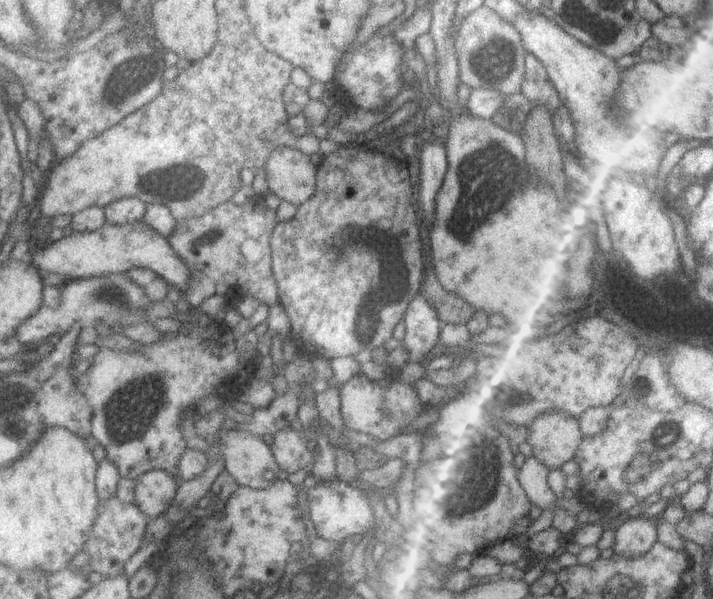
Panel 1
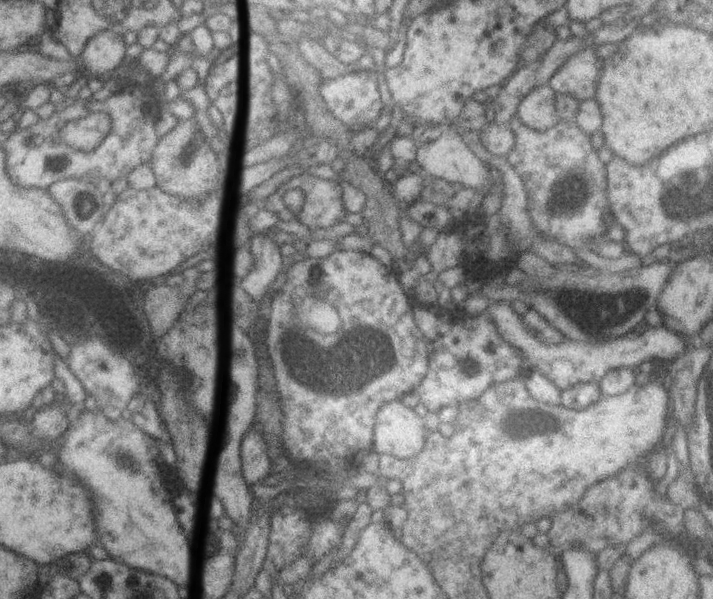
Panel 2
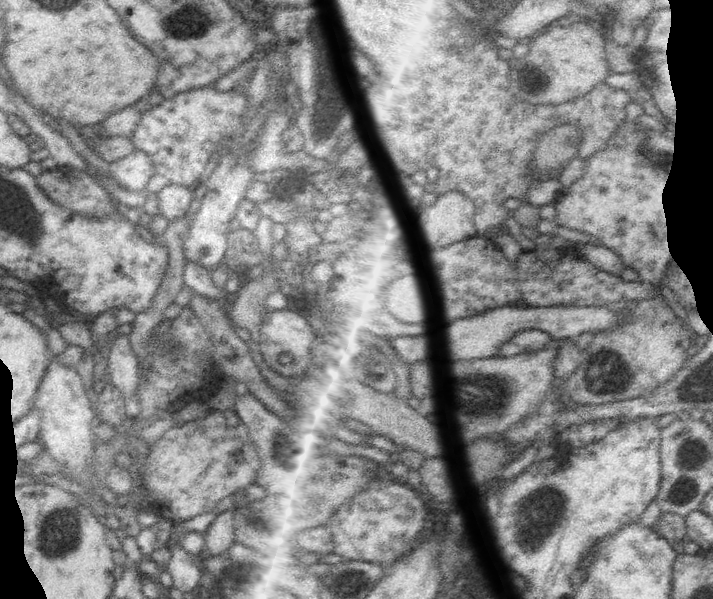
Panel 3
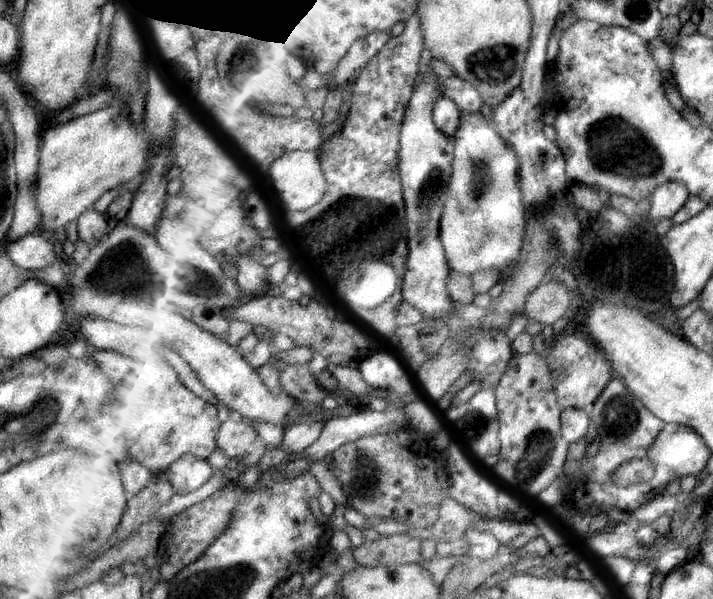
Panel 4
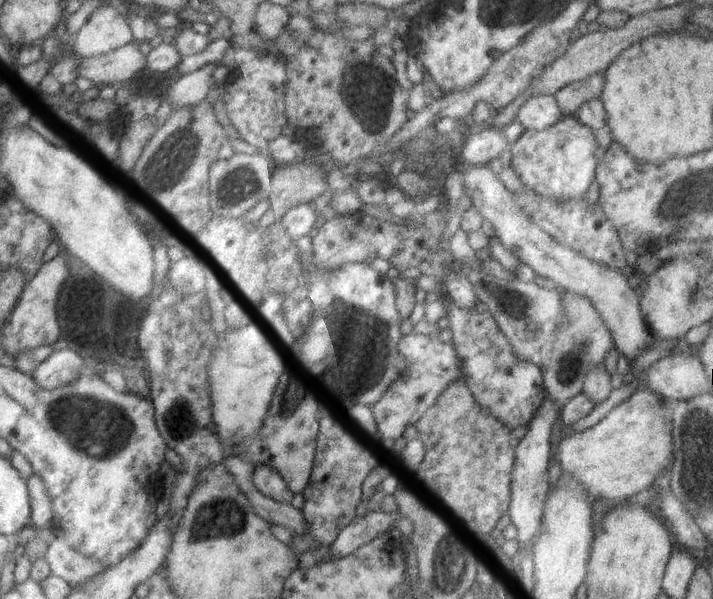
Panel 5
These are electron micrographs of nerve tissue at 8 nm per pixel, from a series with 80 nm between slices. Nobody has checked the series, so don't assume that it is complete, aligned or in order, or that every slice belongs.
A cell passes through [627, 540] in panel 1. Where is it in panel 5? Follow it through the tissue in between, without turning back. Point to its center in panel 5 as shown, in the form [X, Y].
[104, 31]

